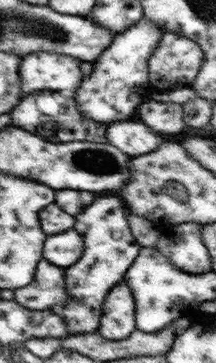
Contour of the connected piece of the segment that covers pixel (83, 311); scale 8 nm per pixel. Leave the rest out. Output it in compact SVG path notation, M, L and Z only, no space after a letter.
M99 196L91 205L89 213L85 211L83 217L77 217L77 231L84 239L84 255L76 261L71 267L65 268L65 292L67 292L67 301L65 305L53 305L51 309L59 314L65 322L71 335L84 334L97 331L100 327L101 311L105 296L111 288L124 279L125 272L131 267L133 260L137 257L139 250L142 248L135 237L133 237L131 229L128 225L127 215L129 208L121 197L115 196Z

